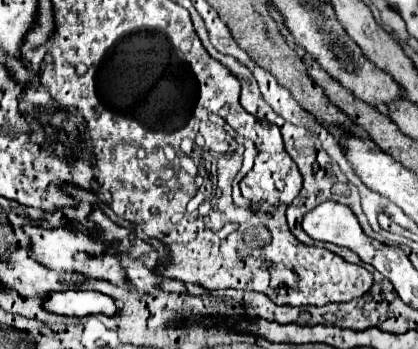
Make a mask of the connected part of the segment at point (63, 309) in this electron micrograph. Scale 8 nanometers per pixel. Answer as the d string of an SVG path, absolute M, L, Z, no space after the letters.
M50 292L42 306L52 314L62 316L90 316L90 314L104 314L104 316L116 316L118 308L114 300L100 292Z

